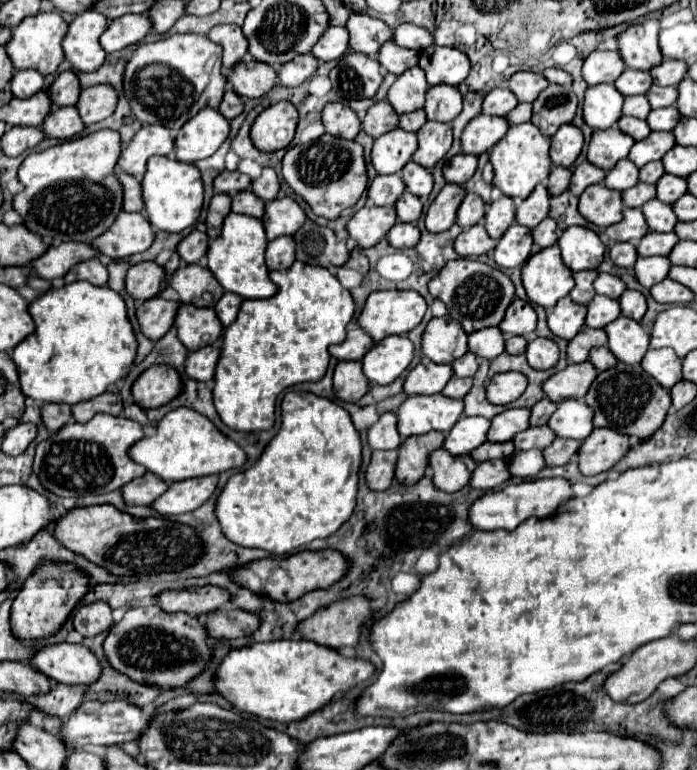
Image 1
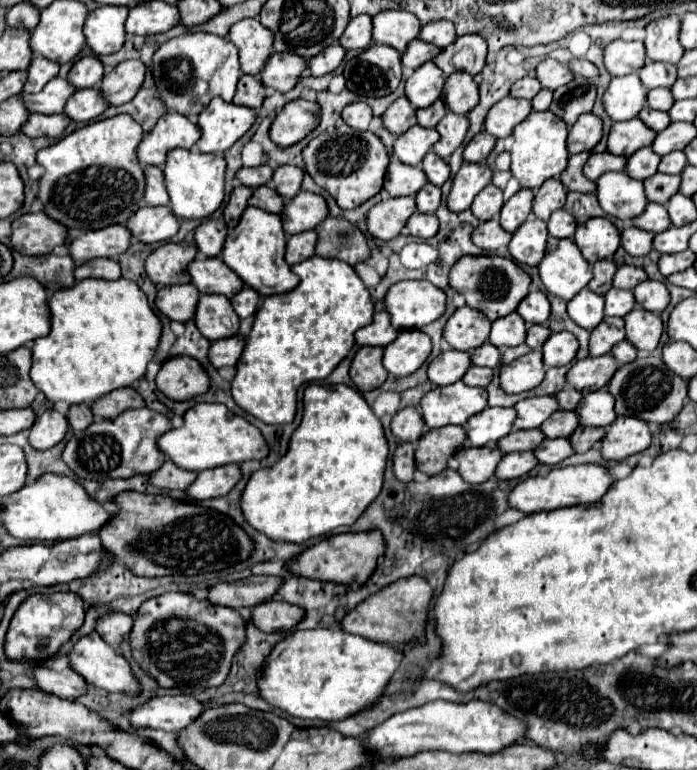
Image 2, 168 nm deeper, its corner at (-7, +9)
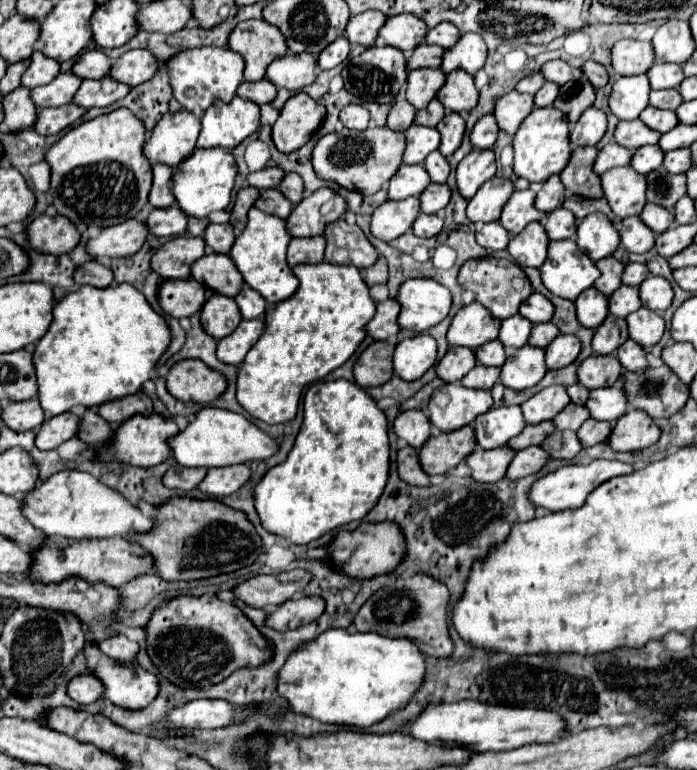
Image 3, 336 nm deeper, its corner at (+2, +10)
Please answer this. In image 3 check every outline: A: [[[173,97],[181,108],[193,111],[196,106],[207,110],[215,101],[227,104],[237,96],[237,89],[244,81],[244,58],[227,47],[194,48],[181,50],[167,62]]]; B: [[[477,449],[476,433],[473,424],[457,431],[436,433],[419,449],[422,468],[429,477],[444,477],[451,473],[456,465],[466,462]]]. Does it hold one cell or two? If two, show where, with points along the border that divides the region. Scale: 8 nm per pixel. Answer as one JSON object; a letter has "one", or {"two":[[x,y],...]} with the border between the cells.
{"A":"one","B":"one"}

